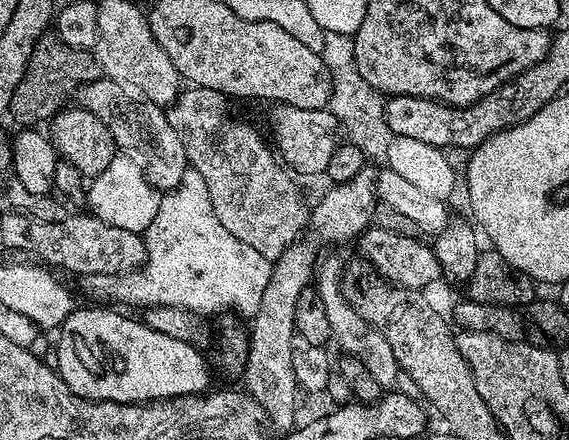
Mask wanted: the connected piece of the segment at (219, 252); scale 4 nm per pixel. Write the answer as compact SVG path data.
M191 167L186 168L183 179L168 190L155 211L155 219L144 231L145 264L132 273L117 275L87 275L81 277L81 289L97 303L121 305L162 305L183 307L192 313L210 315L220 309L234 309L245 319L251 319L259 311L263 291L273 274L271 262L255 247L247 247L215 215L211 207L211 195L203 175Z

